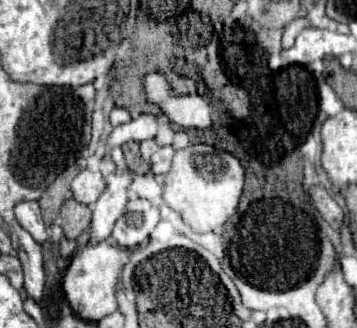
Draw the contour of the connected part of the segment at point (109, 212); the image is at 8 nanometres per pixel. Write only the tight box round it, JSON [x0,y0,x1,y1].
[91,172,133,242]

